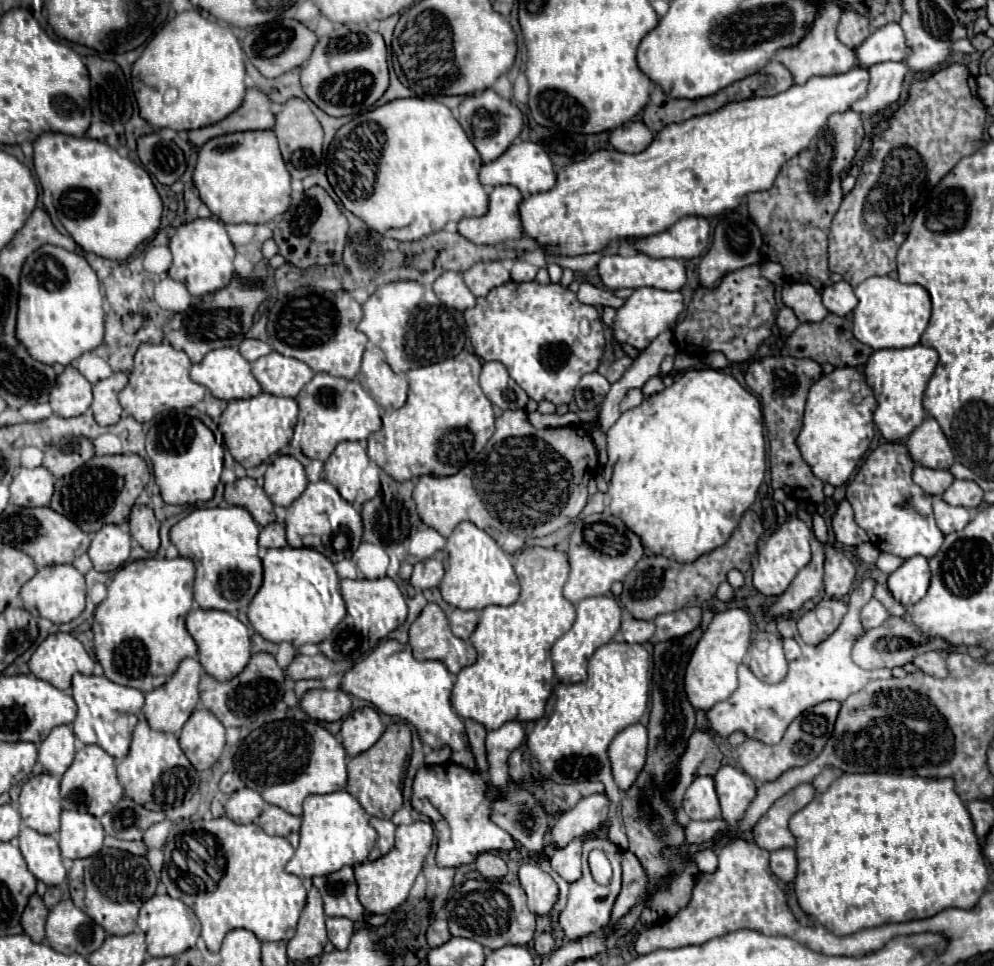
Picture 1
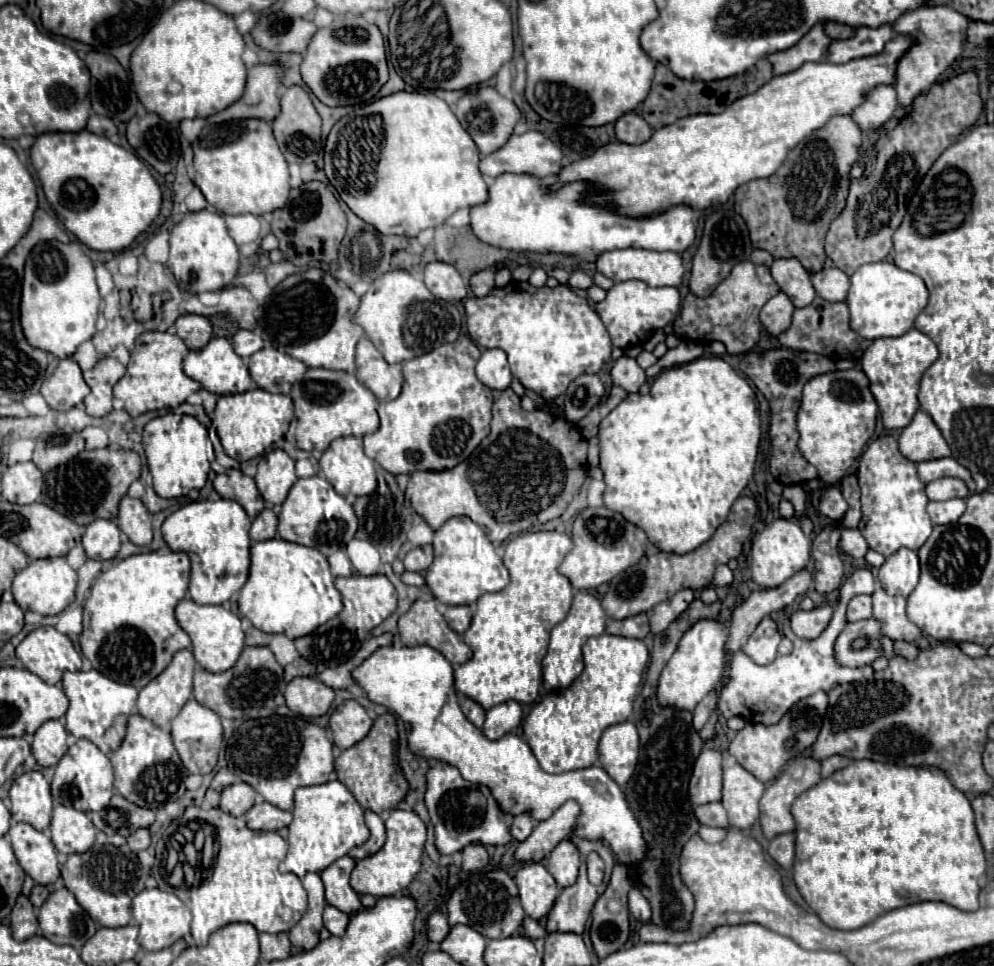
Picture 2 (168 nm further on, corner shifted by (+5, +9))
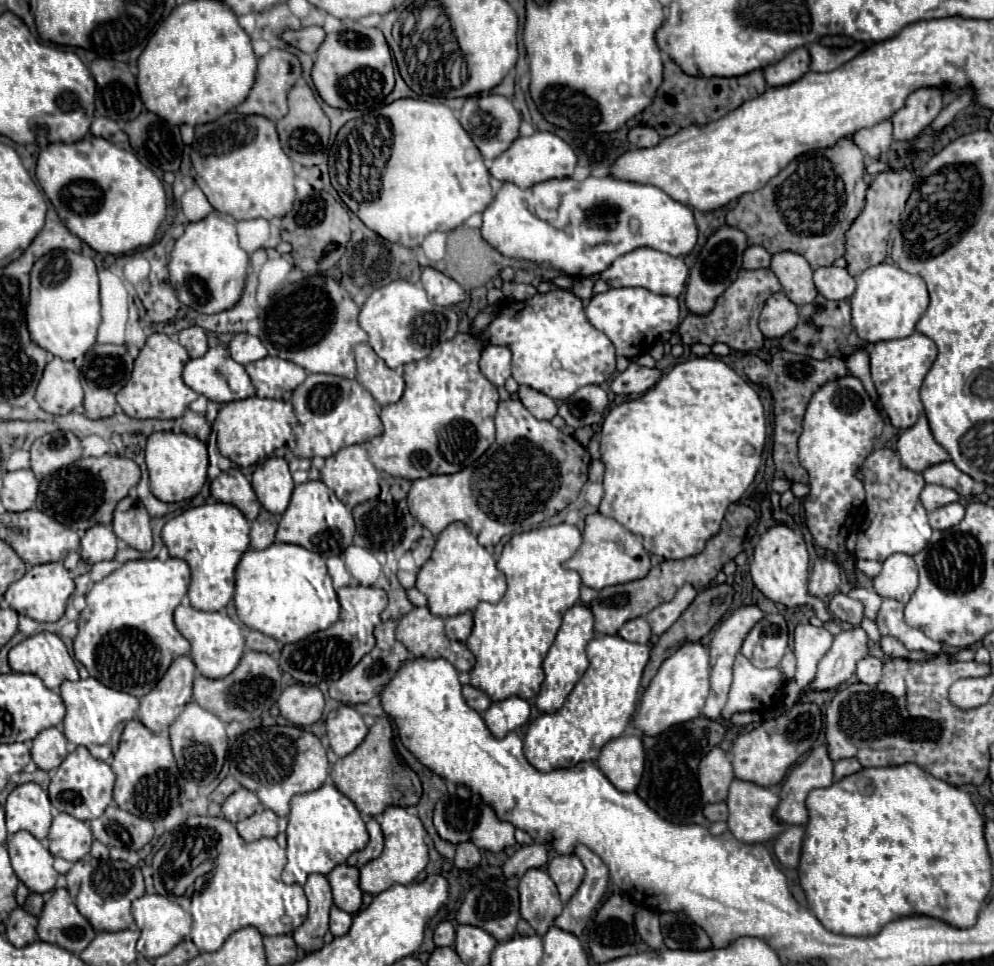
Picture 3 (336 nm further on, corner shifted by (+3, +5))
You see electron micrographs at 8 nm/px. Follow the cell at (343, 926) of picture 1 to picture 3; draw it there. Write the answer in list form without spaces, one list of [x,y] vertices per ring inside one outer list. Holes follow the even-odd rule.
[[[339,907],[331,909],[331,933],[333,935],[345,935],[351,927],[351,921],[353,921],[353,917],[349,913],[341,911]]]

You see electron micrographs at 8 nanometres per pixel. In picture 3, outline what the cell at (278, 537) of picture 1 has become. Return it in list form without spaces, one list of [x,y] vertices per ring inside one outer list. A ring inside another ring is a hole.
[[[261,511],[259,517],[251,523],[251,547],[253,549],[267,549],[269,545],[275,543],[275,533],[277,533],[277,517],[269,511]]]

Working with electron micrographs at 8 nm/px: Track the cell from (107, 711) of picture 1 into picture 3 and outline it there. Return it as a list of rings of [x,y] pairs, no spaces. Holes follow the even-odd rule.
[[[93,677],[85,679],[85,681],[83,679],[63,681],[61,697],[67,707],[67,715],[63,721],[63,728],[59,731],[67,739],[67,755],[75,751],[78,746],[85,745],[95,757],[109,759],[113,755],[113,749],[111,749],[113,729],[123,721],[131,721],[135,717],[135,711],[139,709],[137,697],[123,693],[123,691],[109,689]]]

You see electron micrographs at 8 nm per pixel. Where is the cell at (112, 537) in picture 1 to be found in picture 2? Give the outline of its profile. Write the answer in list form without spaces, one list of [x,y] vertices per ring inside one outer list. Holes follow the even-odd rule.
[[[97,519],[87,525],[83,535],[83,549],[89,559],[105,561],[113,559],[119,551],[119,527],[109,519]]]

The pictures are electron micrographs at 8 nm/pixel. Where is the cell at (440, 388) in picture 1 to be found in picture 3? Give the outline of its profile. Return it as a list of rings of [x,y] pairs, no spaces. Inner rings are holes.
[[[457,333],[451,341],[437,345],[429,357],[405,365],[405,393],[395,405],[381,409],[381,423],[385,431],[365,443],[371,463],[403,479],[421,479],[435,473],[457,473],[477,461],[487,447],[495,441],[495,411],[497,411],[497,387],[491,385],[479,371],[479,357],[483,345],[471,333]]]

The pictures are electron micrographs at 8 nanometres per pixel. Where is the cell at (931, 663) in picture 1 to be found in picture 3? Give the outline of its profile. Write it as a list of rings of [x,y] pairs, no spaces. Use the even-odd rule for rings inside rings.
[[[883,637],[881,639],[881,643],[879,643],[879,647],[881,647],[881,651],[887,655],[887,657],[903,657],[903,659],[907,659],[911,653],[907,651],[907,647],[901,643],[901,641],[897,641],[895,637]]]

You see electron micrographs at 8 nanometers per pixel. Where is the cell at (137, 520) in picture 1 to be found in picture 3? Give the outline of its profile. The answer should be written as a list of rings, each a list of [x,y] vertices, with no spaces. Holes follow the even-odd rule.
[[[125,497],[119,501],[113,513],[113,531],[119,539],[137,551],[149,551],[153,547],[149,513],[139,499]]]

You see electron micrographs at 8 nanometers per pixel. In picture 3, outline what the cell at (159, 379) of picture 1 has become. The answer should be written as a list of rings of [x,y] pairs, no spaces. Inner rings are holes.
[[[153,333],[135,359],[135,367],[129,383],[117,393],[117,403],[121,405],[121,409],[133,419],[181,417],[189,407],[189,403],[197,399],[197,393],[191,387],[187,387],[181,377],[181,371],[189,359],[191,357],[187,349],[175,337]]]

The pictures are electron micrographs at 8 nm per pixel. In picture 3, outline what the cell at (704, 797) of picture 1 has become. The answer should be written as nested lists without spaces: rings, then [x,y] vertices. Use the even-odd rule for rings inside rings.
[[[719,747],[711,749],[707,757],[699,763],[699,785],[701,785],[701,799],[703,803],[719,803],[725,801],[727,789],[735,779],[733,767]]]

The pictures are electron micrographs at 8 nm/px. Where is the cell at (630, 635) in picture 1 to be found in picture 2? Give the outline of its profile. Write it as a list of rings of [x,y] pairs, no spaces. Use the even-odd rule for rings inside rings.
[[[641,613],[641,615],[621,619],[621,621],[609,621],[607,633],[633,637],[633,639],[645,639],[649,633],[649,619],[645,613]]]

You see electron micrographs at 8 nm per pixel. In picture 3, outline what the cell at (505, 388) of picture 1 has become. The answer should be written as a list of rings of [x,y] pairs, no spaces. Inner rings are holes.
[[[487,345],[483,349],[479,369],[495,387],[503,387],[511,377],[511,351],[507,347]]]

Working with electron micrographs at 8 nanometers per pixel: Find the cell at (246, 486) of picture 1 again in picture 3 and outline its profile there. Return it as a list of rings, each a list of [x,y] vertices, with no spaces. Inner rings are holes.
[[[239,469],[223,471],[217,479],[211,481],[211,495],[221,501],[235,505],[249,521],[253,521],[259,515],[259,501],[251,487],[251,483],[243,477]]]

